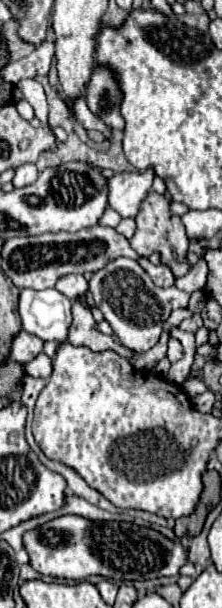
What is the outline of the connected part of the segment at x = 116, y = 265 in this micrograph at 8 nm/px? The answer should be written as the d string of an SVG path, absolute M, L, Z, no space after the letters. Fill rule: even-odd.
M127 257L109 261L103 269L95 271L89 279L89 289L93 293L95 305L103 311L105 319L113 327L121 345L125 345L135 353L149 351L159 341L163 323L171 315L171 311L185 307L187 305L185 297L191 297L189 293L177 287L167 287L167 289L157 287L147 275L147 271L137 261Z

